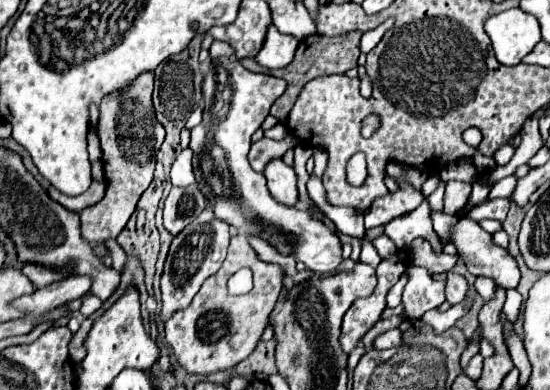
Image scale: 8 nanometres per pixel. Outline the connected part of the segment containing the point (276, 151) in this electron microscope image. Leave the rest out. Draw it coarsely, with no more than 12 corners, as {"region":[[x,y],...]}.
{"region":[[292,134],[280,142],[262,138],[248,154],[250,166],[264,172],[298,142]]}

